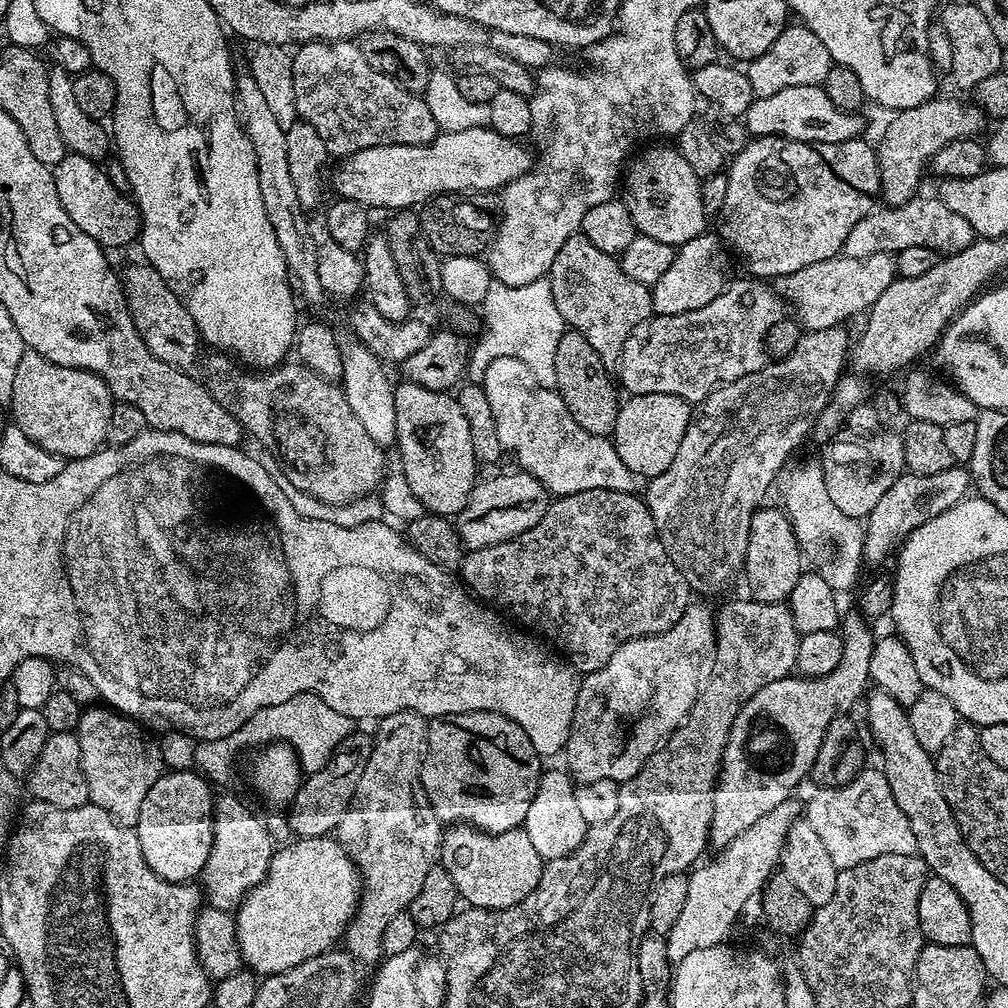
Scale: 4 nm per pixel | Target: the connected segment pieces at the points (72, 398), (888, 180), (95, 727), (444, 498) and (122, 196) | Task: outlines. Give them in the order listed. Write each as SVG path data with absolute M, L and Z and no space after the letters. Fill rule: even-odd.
M25 350L21 360L18 361L18 370L14 370L14 398L10 405L11 419L22 430L22 434L30 438L30 442L42 446L42 450L50 454L64 457L65 461L86 458L105 447L113 403L112 391L108 389L102 378L86 370L58 366L42 358L42 354L37 352Z
M933 98L922 102L918 106L901 108L895 113L892 122L885 128L880 136L880 144L875 145L876 157L878 158L878 170L880 171L880 182L882 185L882 200L889 208L897 208L906 202L910 202L921 191L920 179L926 176L926 167L932 156L946 146L946 142L954 142L965 138L976 138L984 128L986 117L975 103L964 100L940 100Z
M111 706L85 707L75 729L82 774L86 778L88 787L88 799L102 810L109 812L119 824L134 826L138 822L138 814L142 810L142 798L146 798L146 790L154 786L154 782L166 768L159 743L155 739L151 740L143 731L147 732L131 716L123 716Z
M400 382L394 387L394 410L396 411L395 447L400 448L398 468L403 472L406 482L410 482L410 490L414 490L418 502L422 502L425 513L449 518L459 516L478 482L478 475L476 476L478 461L474 454L474 446L470 443L470 425L466 422L466 414L462 414L462 406L458 406L451 391L426 390L426 386Z
M66 154L62 162L52 168L52 177L58 190L58 202L62 202L62 210L70 214L70 222L90 234L101 248L124 248L139 237L140 209L131 195L114 190L114 182L110 182L107 171L97 161Z

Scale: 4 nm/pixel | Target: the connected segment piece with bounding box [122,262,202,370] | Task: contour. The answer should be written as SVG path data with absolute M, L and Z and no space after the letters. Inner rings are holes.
M147 262L139 263L130 265L125 272L122 272L124 296L128 300L128 309L134 318L134 326L142 342L146 342L150 354L154 354L154 358L181 370L191 369L191 364L195 362L200 348L202 349L200 331L194 326L194 318L190 318L190 310L186 310L186 306L182 306L182 302L170 290L170 286L166 286L162 274L158 274L158 270L154 270Z

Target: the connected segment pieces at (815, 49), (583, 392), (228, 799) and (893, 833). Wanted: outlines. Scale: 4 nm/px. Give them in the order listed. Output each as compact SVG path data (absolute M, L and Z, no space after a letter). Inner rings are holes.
M796 22L784 27L782 34L778 34L774 46L770 46L766 54L747 61L746 71L750 78L753 97L757 97L778 94L778 90L787 90L790 86L823 85L826 74L830 74L832 66L830 50L822 46L818 34Z
M566 330L562 338L558 338L558 350L554 350L554 370L550 373L551 379L556 379L555 391L559 392L562 402L566 402L566 410L574 414L574 422L578 422L582 430L599 436L608 436L614 430L622 403L621 397L616 397L618 388L613 377L612 380L608 377L608 372L594 346L586 342L581 332Z
M236 796L215 797L212 805L212 845L202 873L203 893L211 907L232 912L268 876L274 843L268 828Z
M861 770L841 788L816 788L808 804L806 800L808 824L822 838L838 870L870 862L870 858L882 858L882 854L917 854L914 830L910 830L906 814L902 814L894 794L890 794L890 782L883 771L868 771Z

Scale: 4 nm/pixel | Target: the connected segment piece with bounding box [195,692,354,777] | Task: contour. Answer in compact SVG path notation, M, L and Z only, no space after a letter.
M303 692L286 702L278 702L278 706L266 706L258 710L258 714L250 718L250 722L246 722L225 740L206 740L197 743L195 763L199 771L209 777L224 776L239 748L244 748L247 744L263 746L279 742L289 744L296 751L300 767L305 773L317 772L322 770L322 766L329 764L338 742L342 742L342 738L346 738L353 730L354 722L350 717L346 714L338 714L334 706L326 706L326 702L322 702L320 696Z

